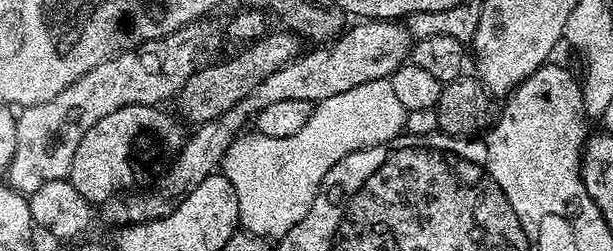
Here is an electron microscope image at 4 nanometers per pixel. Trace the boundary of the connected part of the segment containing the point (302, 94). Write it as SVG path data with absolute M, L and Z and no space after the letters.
M363 19L353 25L326 47L312 48L315 49L312 53L304 52L285 67L281 67L281 71L273 71L273 75L257 83L257 87L253 87L253 91L249 91L249 95L245 95L245 99L241 99L237 107L225 111L225 115L198 126L194 130L195 134L192 137L190 134L184 140L156 189L151 189L148 193L131 193L128 197L108 197L101 205L104 219L115 225L114 227L126 227L169 215L169 211L175 209L177 202L190 189L197 187L197 183L201 183L201 179L205 179L210 173L216 172L232 138L246 130L249 122L265 107L270 107L280 99L305 99L312 103L333 99L333 95L341 95L341 91L353 91L353 87L361 87L361 83L390 78L391 74L396 73L408 60L413 38L407 32L406 24L395 19Z

